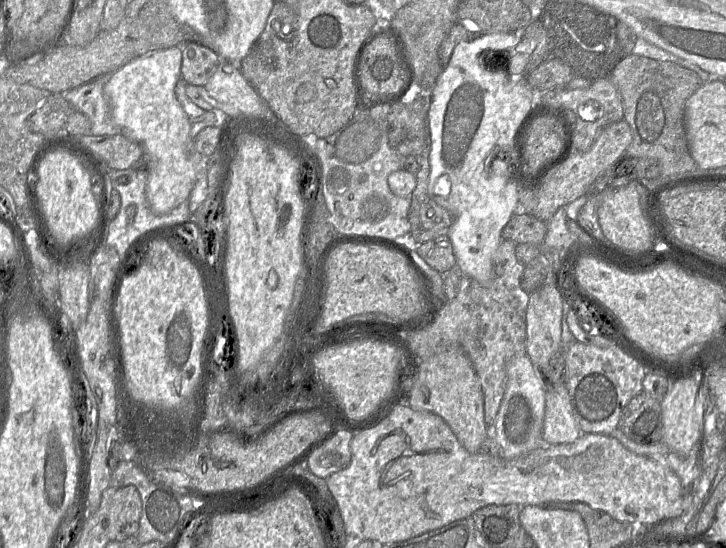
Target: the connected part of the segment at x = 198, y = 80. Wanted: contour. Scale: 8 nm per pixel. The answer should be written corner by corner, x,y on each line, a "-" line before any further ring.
186,42
181,49
181,78
188,85
205,86
219,66
218,54
194,42

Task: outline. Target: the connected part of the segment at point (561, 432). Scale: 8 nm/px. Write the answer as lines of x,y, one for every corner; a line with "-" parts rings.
565,383
559,386
547,387
543,422
544,444
573,443
581,435

